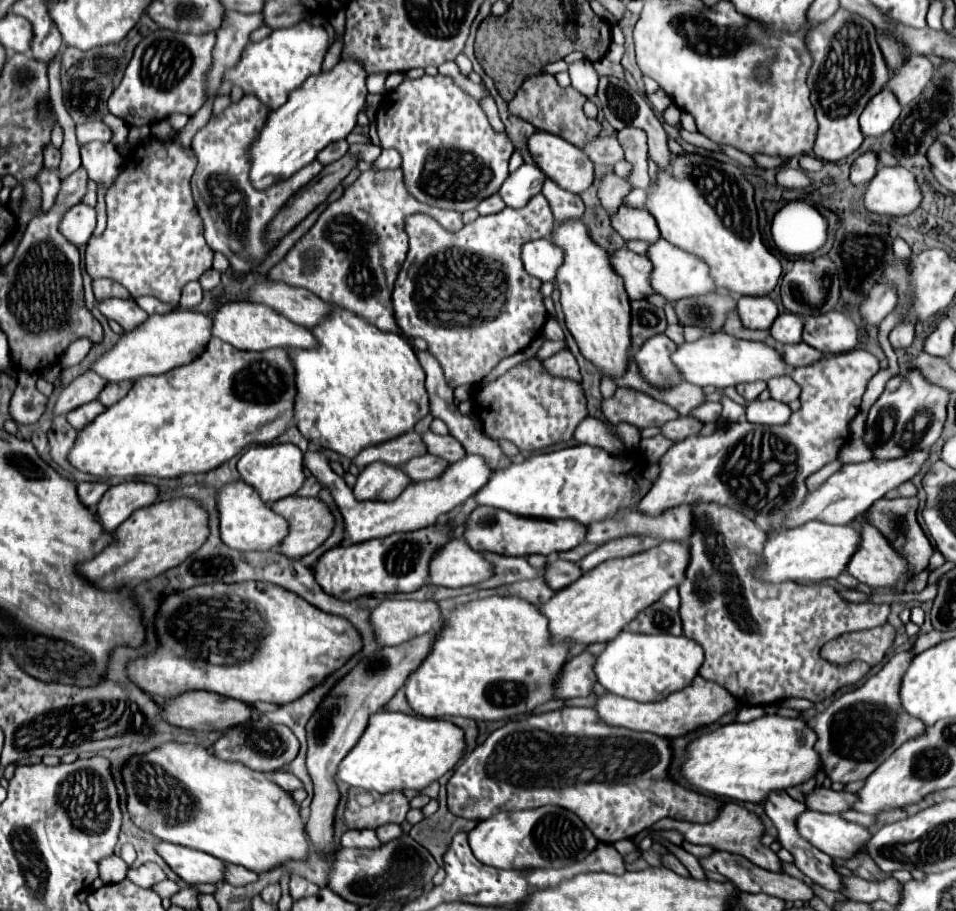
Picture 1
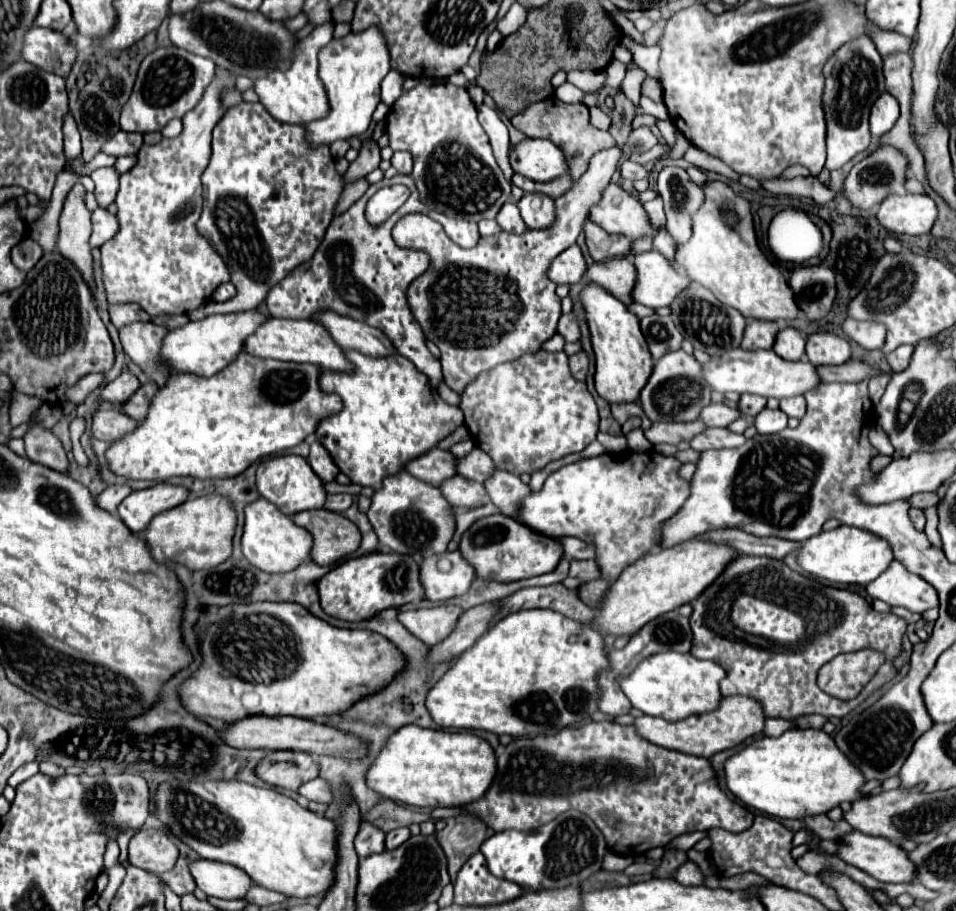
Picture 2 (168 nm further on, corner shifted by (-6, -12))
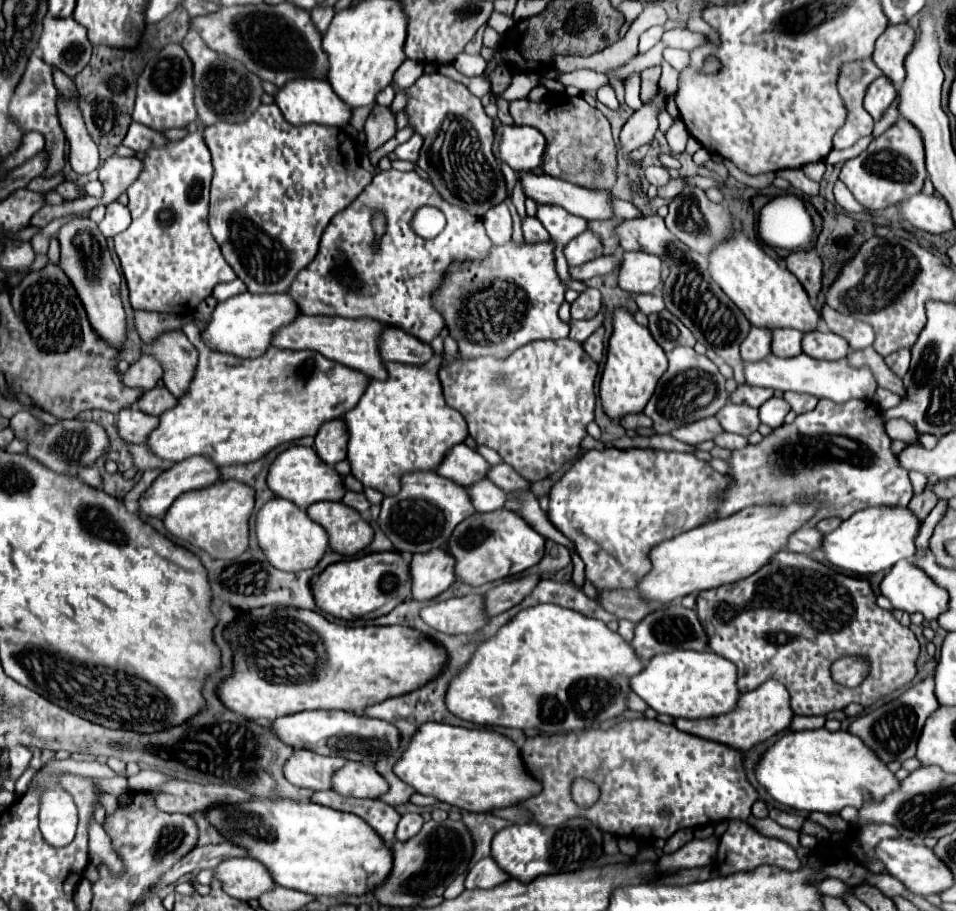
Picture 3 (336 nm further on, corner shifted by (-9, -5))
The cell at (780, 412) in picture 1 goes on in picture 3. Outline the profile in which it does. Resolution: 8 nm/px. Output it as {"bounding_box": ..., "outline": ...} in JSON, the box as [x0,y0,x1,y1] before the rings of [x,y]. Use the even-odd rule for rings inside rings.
{"bounding_box":[760,398,790,428],"outline":[[[770,398],[760,406],[760,420],[770,428],[778,428],[784,424],[784,416],[788,412],[790,412],[788,402],[784,402],[782,398]]]}

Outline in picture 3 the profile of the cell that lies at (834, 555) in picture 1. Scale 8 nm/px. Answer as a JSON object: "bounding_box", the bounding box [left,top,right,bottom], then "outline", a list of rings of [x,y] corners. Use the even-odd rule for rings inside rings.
{"bounding_box":[822,506,920,574],"outline":[[[874,506],[862,512],[856,512],[848,520],[844,520],[834,532],[826,534],[822,550],[826,558],[848,572],[854,574],[876,574],[882,570],[890,570],[902,558],[914,558],[916,552],[916,536],[920,530],[920,520],[912,516],[910,508],[896,506]]]}

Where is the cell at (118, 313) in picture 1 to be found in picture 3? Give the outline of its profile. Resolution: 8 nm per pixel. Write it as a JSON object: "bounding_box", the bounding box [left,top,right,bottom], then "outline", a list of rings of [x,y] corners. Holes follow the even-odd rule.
{"bounding_box":[144,330,198,398],"outline":[[[172,330],[162,334],[156,342],[144,344],[144,354],[154,354],[164,368],[164,384],[166,388],[180,398],[188,390],[188,382],[192,382],[192,374],[196,372],[198,350],[190,344],[182,330]]]}

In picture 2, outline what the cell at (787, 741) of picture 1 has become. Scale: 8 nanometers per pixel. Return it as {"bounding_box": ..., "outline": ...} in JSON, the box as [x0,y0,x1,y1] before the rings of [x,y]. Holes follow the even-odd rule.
{"bounding_box":[725,729,865,819],"outline":[[[789,729],[779,737],[761,737],[741,751],[731,755],[725,765],[725,785],[741,801],[745,807],[757,809],[771,817],[779,819],[803,819],[805,815],[827,813],[831,807],[837,807],[841,801],[859,799],[859,787],[865,783],[863,775],[853,769],[853,765],[845,759],[845,755],[837,749],[831,735],[819,729]]]}

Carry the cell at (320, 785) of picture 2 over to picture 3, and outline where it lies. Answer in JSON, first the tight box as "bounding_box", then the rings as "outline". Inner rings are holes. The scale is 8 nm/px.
{"bounding_box":[332,762,388,798],"outline":[[[346,762],[332,778],[332,790],[356,798],[380,798],[388,792],[388,782],[372,764]]]}

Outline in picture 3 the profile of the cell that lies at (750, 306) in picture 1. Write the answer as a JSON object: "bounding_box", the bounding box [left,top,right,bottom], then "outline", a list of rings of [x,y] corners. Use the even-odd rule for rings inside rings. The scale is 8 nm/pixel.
{"bounding_box":[740,326,772,362],"outline":[[[752,326],[746,340],[740,344],[740,356],[744,362],[758,362],[760,358],[766,358],[770,354],[770,342],[772,332]]]}

